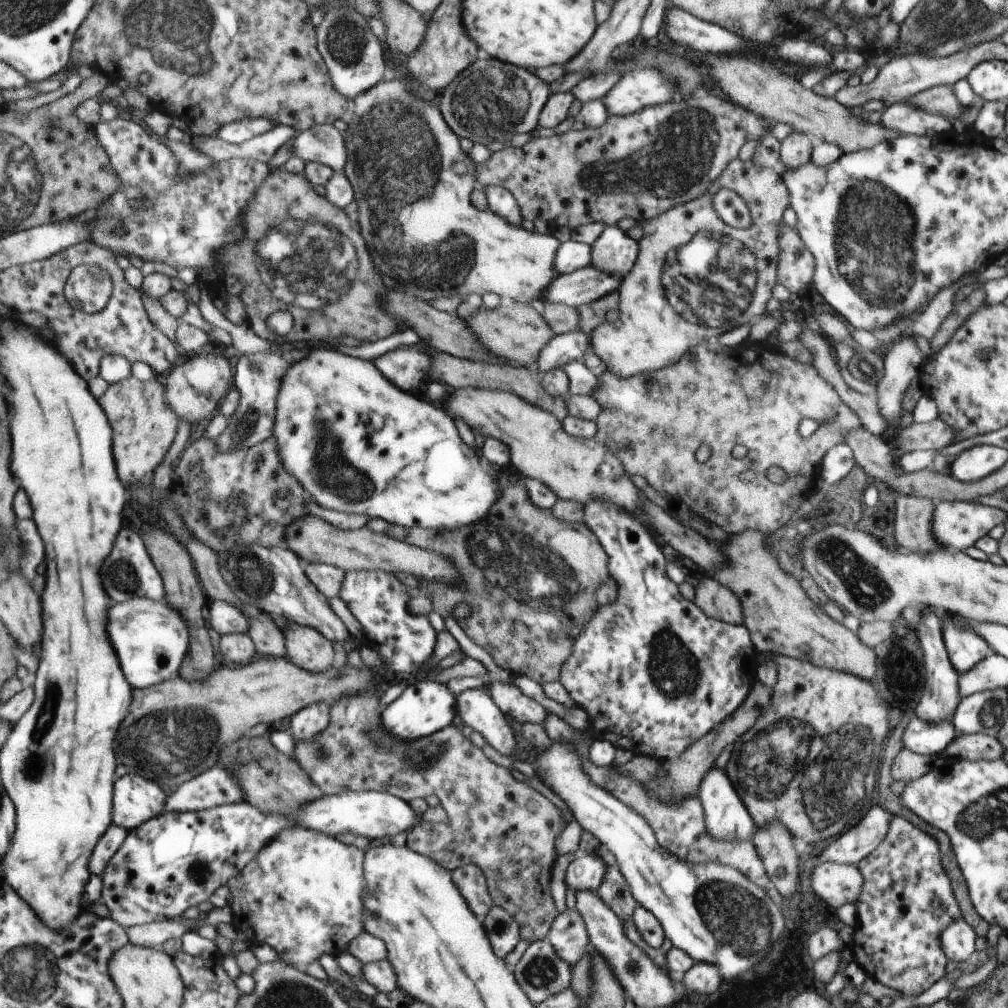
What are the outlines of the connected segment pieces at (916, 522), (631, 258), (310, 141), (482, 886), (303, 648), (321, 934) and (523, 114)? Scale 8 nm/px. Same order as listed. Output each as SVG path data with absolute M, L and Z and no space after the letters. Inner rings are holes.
M899 494L894 506L893 534L898 548L919 552L938 548L938 543L931 534L934 503L929 498Z
M616 225L605 227L599 237L589 244L589 248L589 264L595 270L609 275L617 274L619 278L626 277L637 261L638 242L629 238Z
M334 124L313 126L301 131L292 143L293 157L301 158L306 164L321 162L333 170L345 171L347 148L345 135Z
M473 864L461 865L450 872L450 879L458 888L459 895L465 900L471 914L479 920L486 917L492 902L487 892L486 878L482 874L481 868Z
M294 621L287 624L287 628L283 628L282 631L286 639L286 658L296 666L310 672L325 672L331 669L331 664L335 662L335 652L339 647L325 635L313 627L302 626Z
M294 828L293 830L287 830L286 833L279 834L279 838L275 838L243 872L238 872L237 876L228 883L231 893L233 894L231 905L233 926L235 926L237 930L243 930L249 937L251 943L271 946L277 951L281 961L303 971L309 964L315 961L319 962L319 958L323 958L325 954L331 954L333 957L339 956L342 952L345 954L349 942L364 931L362 918L363 900L361 900L362 889L363 886L365 886L362 870L362 859L364 857L364 851L359 850L359 848L347 845L335 837L327 836L327 834L307 830L307 828Z
M480 54L451 82L451 86L447 86L447 90L443 90L439 110L459 139L496 147L510 141L515 134L529 133L537 127L537 114L548 101L547 96L547 84L537 80L531 71Z

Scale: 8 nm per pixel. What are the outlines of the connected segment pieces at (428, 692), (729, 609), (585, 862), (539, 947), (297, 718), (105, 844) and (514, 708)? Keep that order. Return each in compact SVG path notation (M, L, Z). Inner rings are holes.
M429 678L419 680L415 684L406 684L403 692L397 696L390 704L387 704L379 714L383 730L387 734L399 738L399 740L417 740L417 738L430 737L432 733L438 733L447 727L447 724L453 724L455 718L455 702L453 694L447 690L445 684L437 683Z
M708 575L694 588L694 599L703 614L723 623L742 625L741 600L712 576Z
M595 853L575 856L565 872L565 887L572 891L597 891L603 882L603 874L607 867L602 858Z
M544 940L529 943L525 952L523 952L523 956L515 964L513 974L522 990L529 996L530 1002L537 1007L545 998L554 996L570 986L570 968L571 966L555 955L553 948Z
M319 702L313 706L303 708L294 717L291 717L291 735L296 742L313 740L330 722L330 706Z
M112 825L107 830L106 835L95 848L93 856L91 856L90 870L91 876L103 876L108 868L113 856L121 849L125 843L129 832L121 826Z
M489 681L488 696L501 714L508 714L517 723L539 724L545 720L544 709L527 698L509 682Z

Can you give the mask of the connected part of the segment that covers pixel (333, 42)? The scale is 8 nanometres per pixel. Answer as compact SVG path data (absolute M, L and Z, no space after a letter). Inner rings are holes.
M341 2L340 6L324 15L316 30L319 51L329 68L335 87L352 100L357 94L379 84L386 67L380 42L371 33L367 20L368 18L355 12L350 2Z

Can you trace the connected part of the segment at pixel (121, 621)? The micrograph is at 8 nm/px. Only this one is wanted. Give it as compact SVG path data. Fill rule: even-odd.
M133 598L129 602L121 602L113 606L113 628L109 624L109 634L113 630L113 644L117 648L117 654L121 658L123 670L127 674L127 680L133 688L150 688L169 680L182 669L183 662L190 653L191 634L186 619L166 601L155 602L151 598Z

